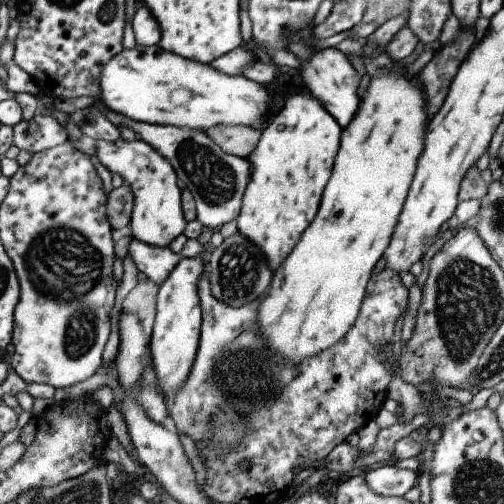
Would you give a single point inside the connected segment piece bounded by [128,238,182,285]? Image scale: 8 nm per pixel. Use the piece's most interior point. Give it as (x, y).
(157, 263)

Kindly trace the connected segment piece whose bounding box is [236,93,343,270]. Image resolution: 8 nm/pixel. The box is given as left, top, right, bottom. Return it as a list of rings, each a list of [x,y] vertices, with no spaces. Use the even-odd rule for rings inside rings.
[[[300,93],[283,96],[269,119],[270,124],[261,132],[256,148],[247,156],[251,173],[236,222],[238,232],[259,246],[270,268],[274,270],[294,250],[302,232],[308,228],[308,224],[314,220],[318,212],[320,196],[323,195],[324,187],[330,178],[343,128],[310,93],[307,96]]]

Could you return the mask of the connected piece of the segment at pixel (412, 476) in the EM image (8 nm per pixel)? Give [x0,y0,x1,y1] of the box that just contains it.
[365,464,418,496]

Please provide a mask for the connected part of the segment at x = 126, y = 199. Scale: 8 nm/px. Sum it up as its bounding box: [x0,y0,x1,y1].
[106,183,133,233]

